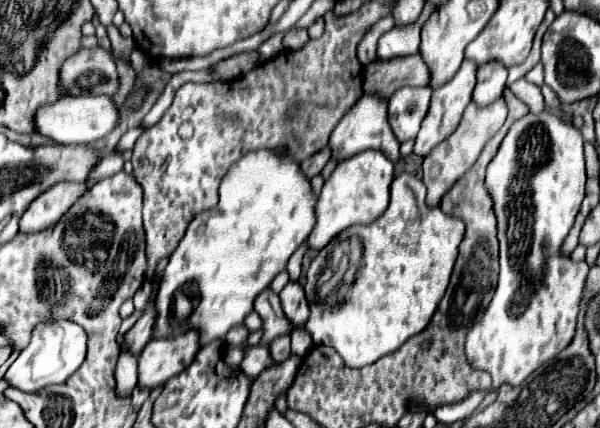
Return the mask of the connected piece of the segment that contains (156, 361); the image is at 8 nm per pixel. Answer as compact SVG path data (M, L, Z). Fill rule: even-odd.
M196 332L174 340L150 340L138 356L138 384L142 388L160 386L190 366L200 350Z

